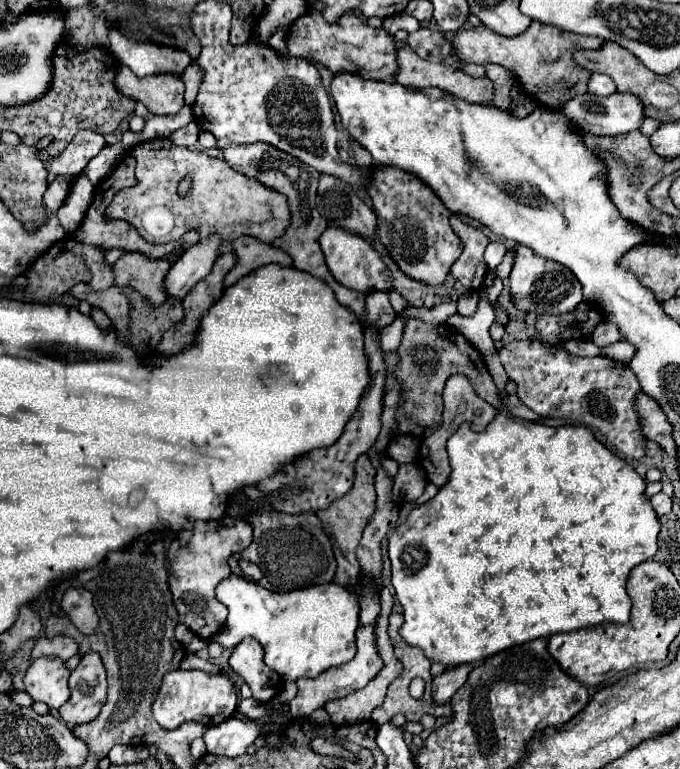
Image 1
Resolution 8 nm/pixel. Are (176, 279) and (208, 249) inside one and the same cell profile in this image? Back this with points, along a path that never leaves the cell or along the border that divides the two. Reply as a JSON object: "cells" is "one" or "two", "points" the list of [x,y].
{"cells":"one","points":[[195,264]]}

